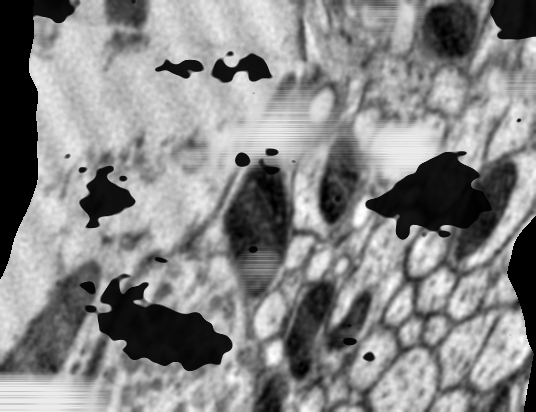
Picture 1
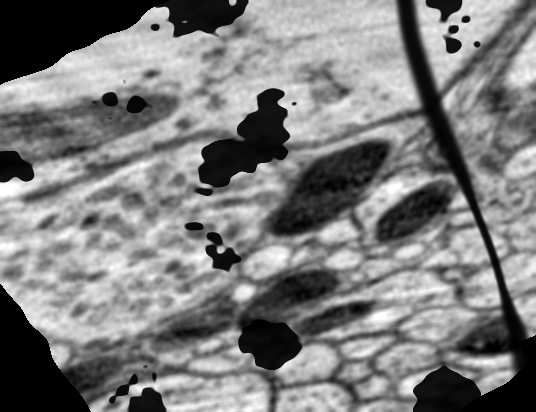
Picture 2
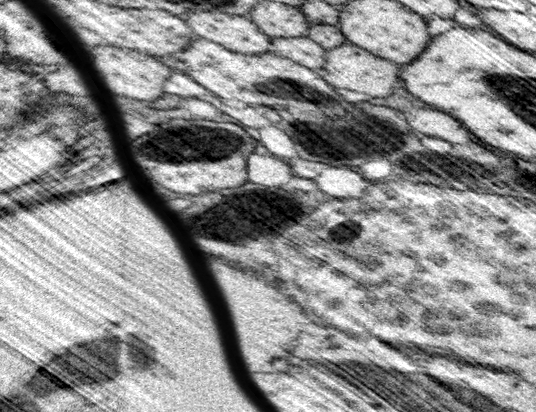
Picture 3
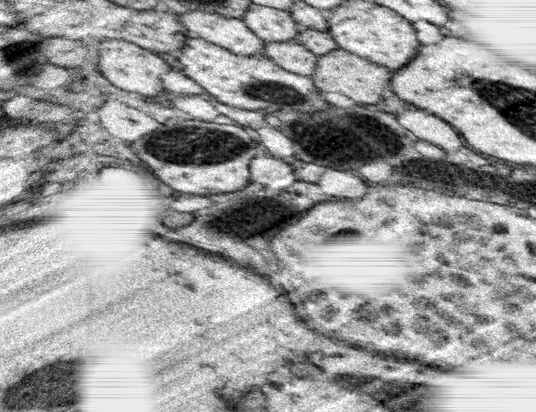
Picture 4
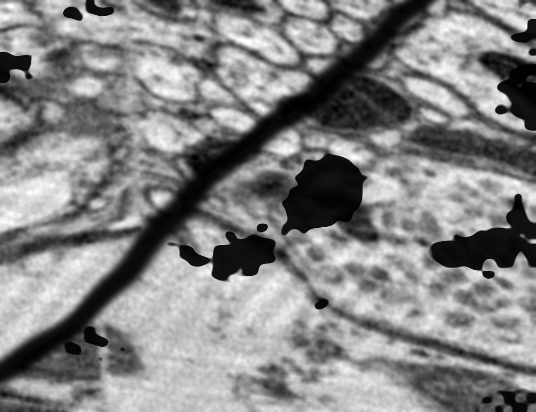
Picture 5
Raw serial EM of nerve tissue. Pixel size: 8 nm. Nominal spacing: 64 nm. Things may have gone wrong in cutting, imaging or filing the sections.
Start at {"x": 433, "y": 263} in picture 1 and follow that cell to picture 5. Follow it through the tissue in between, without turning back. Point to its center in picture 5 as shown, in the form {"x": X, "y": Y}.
{"x": 262, "y": 39}

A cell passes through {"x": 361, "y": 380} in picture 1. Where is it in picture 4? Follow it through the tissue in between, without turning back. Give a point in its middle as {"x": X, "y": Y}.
{"x": 365, "y": 83}

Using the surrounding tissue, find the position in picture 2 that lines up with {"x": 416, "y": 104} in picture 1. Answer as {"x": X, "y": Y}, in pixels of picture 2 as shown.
{"x": 492, "y": 220}

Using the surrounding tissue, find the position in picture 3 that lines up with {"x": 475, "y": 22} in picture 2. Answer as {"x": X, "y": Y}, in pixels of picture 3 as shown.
{"x": 28, "y": 229}

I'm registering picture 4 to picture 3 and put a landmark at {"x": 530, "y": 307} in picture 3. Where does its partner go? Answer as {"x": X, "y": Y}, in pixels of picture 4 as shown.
{"x": 524, "y": 318}

